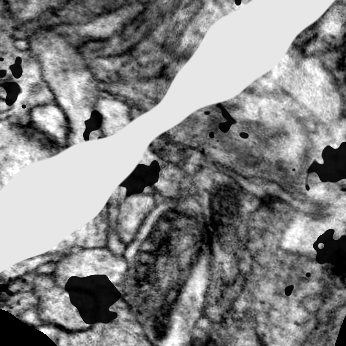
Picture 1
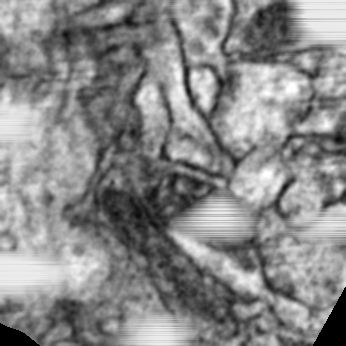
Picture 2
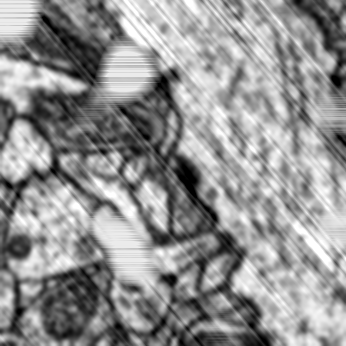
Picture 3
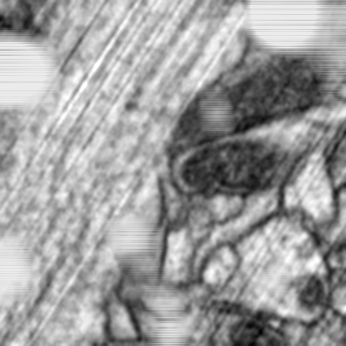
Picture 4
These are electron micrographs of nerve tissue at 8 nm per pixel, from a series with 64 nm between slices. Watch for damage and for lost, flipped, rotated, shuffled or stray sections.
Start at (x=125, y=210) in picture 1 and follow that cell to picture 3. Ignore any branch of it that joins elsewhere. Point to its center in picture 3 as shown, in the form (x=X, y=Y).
(x=108, y=164)

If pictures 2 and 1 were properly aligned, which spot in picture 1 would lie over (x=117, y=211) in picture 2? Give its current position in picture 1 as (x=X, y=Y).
(x=230, y=210)

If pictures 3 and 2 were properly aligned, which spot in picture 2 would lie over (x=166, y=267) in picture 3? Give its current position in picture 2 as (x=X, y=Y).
(x=166, y=30)

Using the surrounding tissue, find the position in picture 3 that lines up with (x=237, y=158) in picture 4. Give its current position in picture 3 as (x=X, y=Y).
(x=99, y=116)

